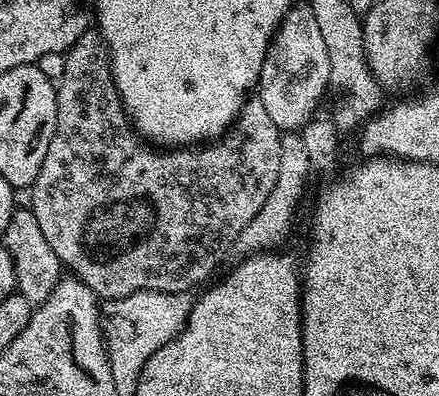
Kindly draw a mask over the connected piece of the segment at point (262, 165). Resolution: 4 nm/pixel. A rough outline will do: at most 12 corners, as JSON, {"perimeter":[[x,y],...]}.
{"perimeter":[[99,32],[64,54],[30,208],[97,298],[188,293],[262,211],[249,99],[149,147]]}

